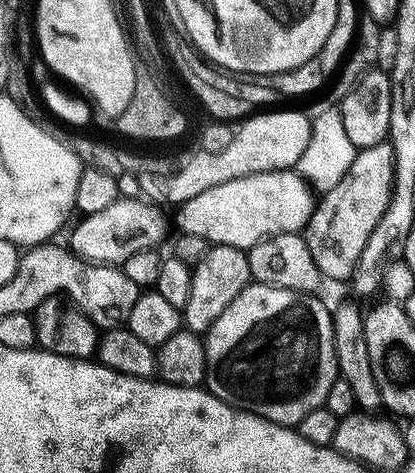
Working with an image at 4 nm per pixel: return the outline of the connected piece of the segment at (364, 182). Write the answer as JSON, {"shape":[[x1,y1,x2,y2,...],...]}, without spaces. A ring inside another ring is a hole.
{"shape":[[382,140,374,147,359,150,354,163,350,163,350,171,346,171,334,187,323,190,321,197,324,198,315,202,308,224,302,230,306,247,310,247,314,263,318,263,321,278,344,282,351,278,362,247,366,247,366,239,370,239,370,231,378,227,378,219,382,219,390,203,393,179,392,146]]}

